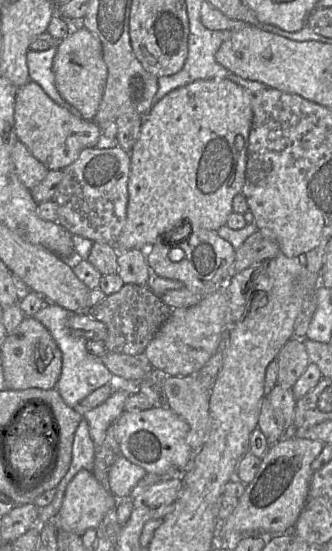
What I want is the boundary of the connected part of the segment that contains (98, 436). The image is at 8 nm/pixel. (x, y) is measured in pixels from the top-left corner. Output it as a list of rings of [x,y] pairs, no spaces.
[[[116,390],[106,401],[83,413],[83,417],[89,424],[95,452],[103,443],[108,428],[124,411],[128,396],[129,393],[126,390]]]

